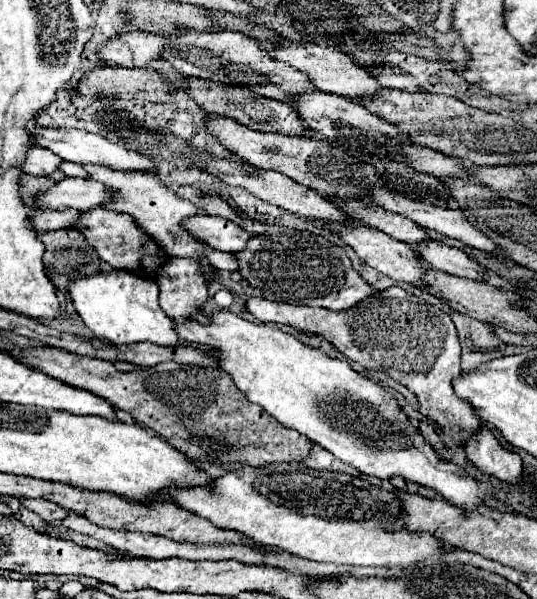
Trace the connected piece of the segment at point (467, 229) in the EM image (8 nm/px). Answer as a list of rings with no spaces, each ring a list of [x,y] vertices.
[[[386,188],[374,190],[374,194],[370,194],[370,198],[372,198],[372,202],[374,202],[376,206],[380,206],[380,208],[384,208],[384,210],[390,210],[390,212],[396,212],[396,214],[402,214],[402,216],[410,218],[412,222],[416,222],[416,224],[422,226],[422,228],[432,228],[432,230],[436,230],[436,232],[440,232],[440,234],[446,234],[448,238],[456,238],[456,240],[460,240],[460,242],[464,242],[464,244],[468,244],[468,246],[472,246],[472,248],[478,248],[478,250],[482,250],[482,252],[492,252],[492,254],[502,256],[502,254],[500,254],[500,248],[498,248],[488,236],[484,236],[484,234],[482,234],[480,230],[476,230],[470,222],[464,220],[462,210],[438,208],[438,206],[432,206],[432,204],[424,204],[424,202],[418,202],[418,200],[410,200],[410,198],[406,198],[406,196],[400,196],[400,194],[396,194],[396,192],[390,192],[390,190],[386,190]]]

